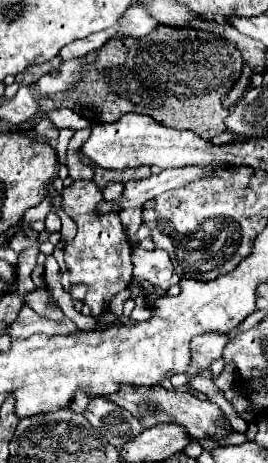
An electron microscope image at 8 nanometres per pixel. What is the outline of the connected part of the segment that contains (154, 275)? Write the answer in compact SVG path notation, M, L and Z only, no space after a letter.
M141 247L133 249L133 265L135 265L133 279L137 281L149 281L161 289L169 289L171 285L179 283L171 259L161 249L153 249L153 251L145 251Z

